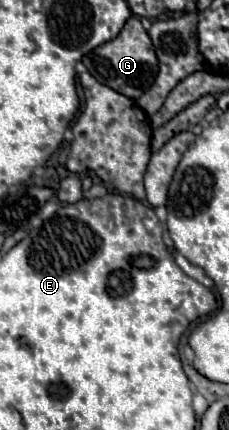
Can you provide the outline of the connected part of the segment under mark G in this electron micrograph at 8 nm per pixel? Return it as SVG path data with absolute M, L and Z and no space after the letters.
M132 16L126 26L122 28L122 32L98 46L96 50L92 50L90 54L86 54L82 58L84 66L88 68L88 72L104 86L110 86L112 90L132 98L132 100L138 100L154 82L156 78L156 72L158 72L158 60L156 60L156 54L154 54L154 48L152 48L152 42L150 42L150 36L148 32L142 28L140 20L136 16Z

